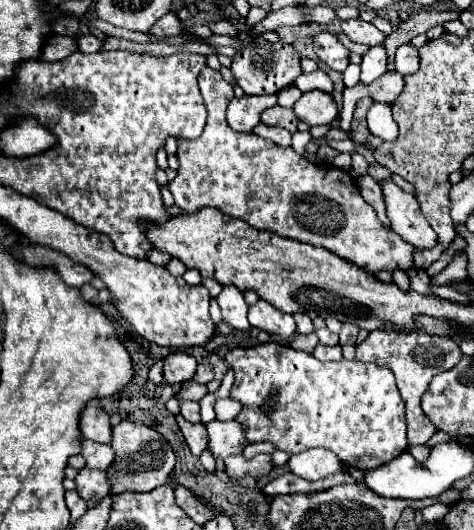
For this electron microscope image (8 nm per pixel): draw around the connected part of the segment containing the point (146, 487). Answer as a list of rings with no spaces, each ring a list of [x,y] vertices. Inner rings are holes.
[[[122,421],[112,427],[112,449],[114,449],[114,463],[112,471],[106,471],[108,481],[112,483],[112,493],[124,493],[124,491],[152,491],[160,485],[164,485],[174,469],[174,453],[170,443],[142,423],[130,423]]]

